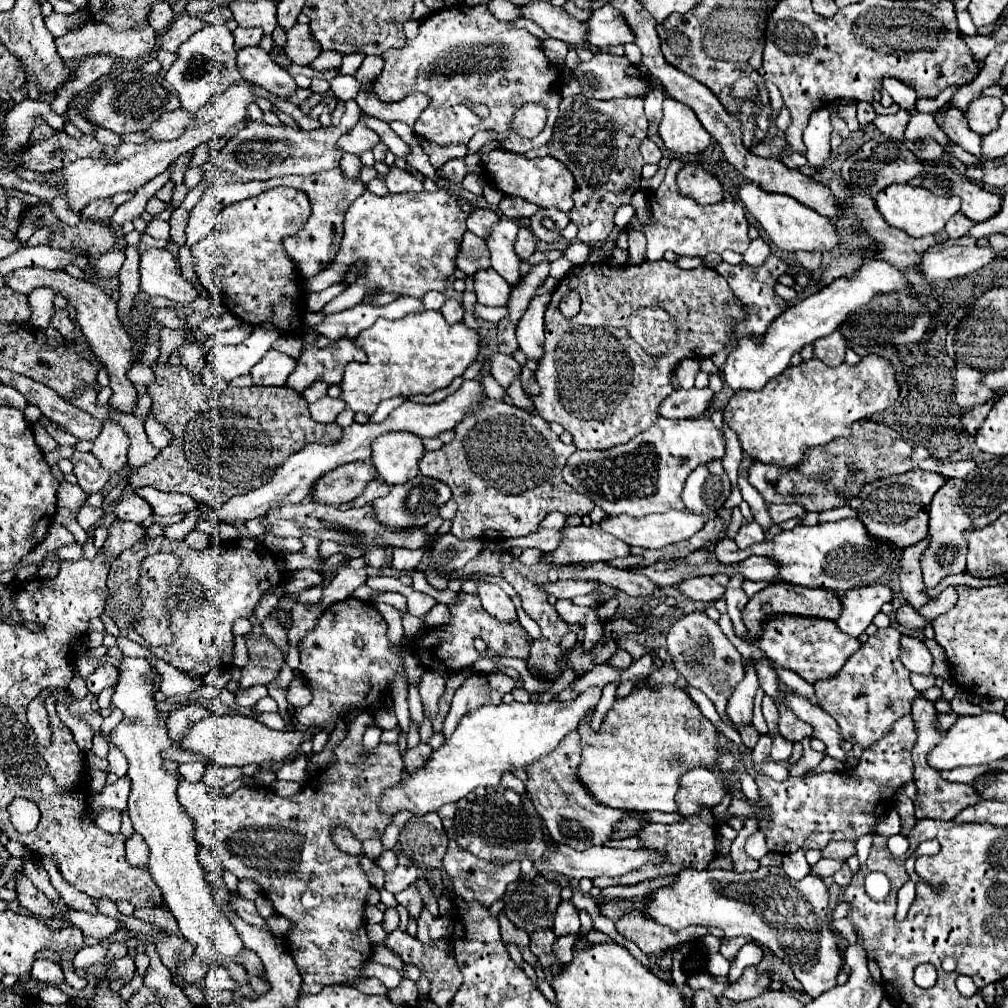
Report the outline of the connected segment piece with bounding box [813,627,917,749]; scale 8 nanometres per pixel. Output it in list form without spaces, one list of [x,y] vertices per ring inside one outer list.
[[[897,627],[879,629],[835,675],[813,683],[821,709],[825,709],[839,723],[843,739],[857,743],[863,749],[883,739],[899,717],[911,713],[911,701],[917,695],[909,681],[911,673],[907,673],[899,661],[899,639],[901,633]]]

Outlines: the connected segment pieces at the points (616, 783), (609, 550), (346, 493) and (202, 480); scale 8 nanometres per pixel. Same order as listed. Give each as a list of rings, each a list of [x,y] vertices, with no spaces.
[[[647,679],[639,685],[639,689],[631,691],[627,697],[615,699],[613,707],[607,711],[601,729],[593,731],[589,727],[591,713],[583,717],[579,723],[579,737],[581,737],[581,763],[577,767],[577,777],[587,793],[599,803],[613,809],[623,811],[663,811],[673,813],[677,811],[675,793],[679,787],[679,777],[699,765],[713,769],[717,763],[717,731],[713,723],[699,711],[699,707],[691,701],[691,697],[675,687],[675,685],[657,685],[649,687]]]
[[[569,527],[561,529],[561,543],[551,553],[541,553],[545,563],[553,565],[575,565],[575,563],[597,563],[611,561],[615,557],[627,557],[629,545],[611,537],[603,529],[595,527]]]
[[[353,461],[339,465],[313,485],[311,497],[315,503],[323,505],[351,503],[357,495],[363,493],[365,485],[371,479],[375,479],[375,467],[371,465],[371,461]]]
[[[169,363],[153,365],[153,373],[157,381],[147,387],[153,399],[153,415],[159,423],[163,423],[171,433],[171,443],[161,449],[161,455],[147,463],[145,467],[133,469],[129,477],[129,485],[135,487],[155,487],[159,491],[175,491],[193,497],[197,503],[207,505],[211,509],[221,509],[231,497],[249,493],[259,489],[269,477],[285,463],[285,459],[297,451],[301,451],[307,443],[331,443],[341,437],[341,427],[337,423],[319,425],[311,421],[307,401],[289,387],[227,387],[225,391],[217,393],[211,387],[205,387],[201,377],[189,373],[183,365],[173,367]]]

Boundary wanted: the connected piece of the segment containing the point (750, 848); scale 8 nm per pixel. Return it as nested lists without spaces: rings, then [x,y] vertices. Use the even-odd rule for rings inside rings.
[[[755,831],[749,839],[747,839],[747,845],[745,845],[745,851],[753,857],[753,859],[761,859],[769,849],[765,845],[765,835],[761,831]]]

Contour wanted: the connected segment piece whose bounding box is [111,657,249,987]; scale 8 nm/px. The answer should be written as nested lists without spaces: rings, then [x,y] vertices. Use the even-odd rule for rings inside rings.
[[[121,659],[121,679],[115,687],[113,707],[123,711],[123,717],[133,721],[129,725],[119,723],[111,733],[111,741],[121,749],[129,763],[129,779],[133,783],[129,795],[129,815],[133,821],[133,829],[143,835],[149,847],[149,871],[155,885],[161,889],[167,909],[175,915],[179,923],[179,931],[191,943],[195,943],[195,953],[203,961],[211,961],[211,967],[225,965],[229,975],[237,981],[237,987],[247,985],[247,971],[237,963],[239,953],[245,949],[233,925],[219,913],[219,905],[213,897],[213,891],[205,879],[205,871],[197,861],[197,843],[193,839],[193,823],[179,805],[175,797],[175,789],[179,783],[177,773],[167,773],[163,765],[161,751],[171,745],[167,737],[167,729],[159,725],[157,709],[155,709],[155,679],[153,667],[147,659]]]

